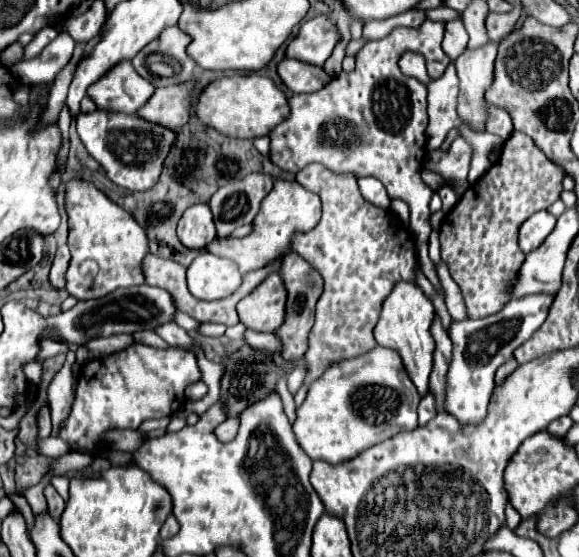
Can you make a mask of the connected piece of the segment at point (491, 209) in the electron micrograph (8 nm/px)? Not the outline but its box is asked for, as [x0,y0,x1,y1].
[439,131,563,319]

